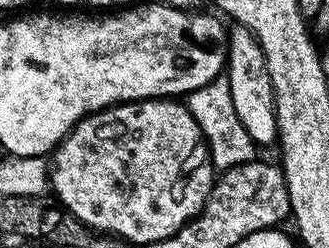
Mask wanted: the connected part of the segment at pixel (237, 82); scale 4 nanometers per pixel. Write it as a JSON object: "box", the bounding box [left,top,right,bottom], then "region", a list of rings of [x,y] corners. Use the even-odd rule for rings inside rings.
{"box":[224,25,278,148],"region":[[[231,25],[226,40],[226,64],[224,77],[231,89],[232,103],[248,136],[255,147],[262,148],[278,137],[272,76],[268,76],[268,64],[264,60],[264,48],[247,26]]]}

